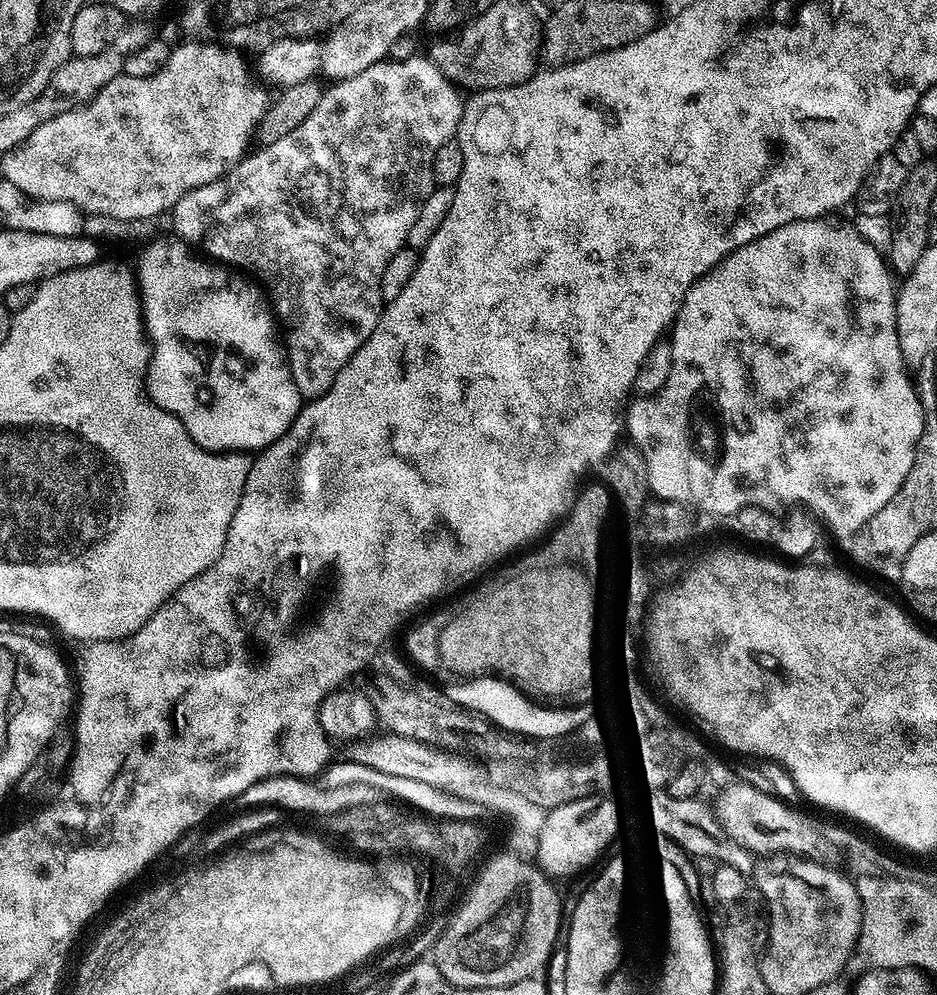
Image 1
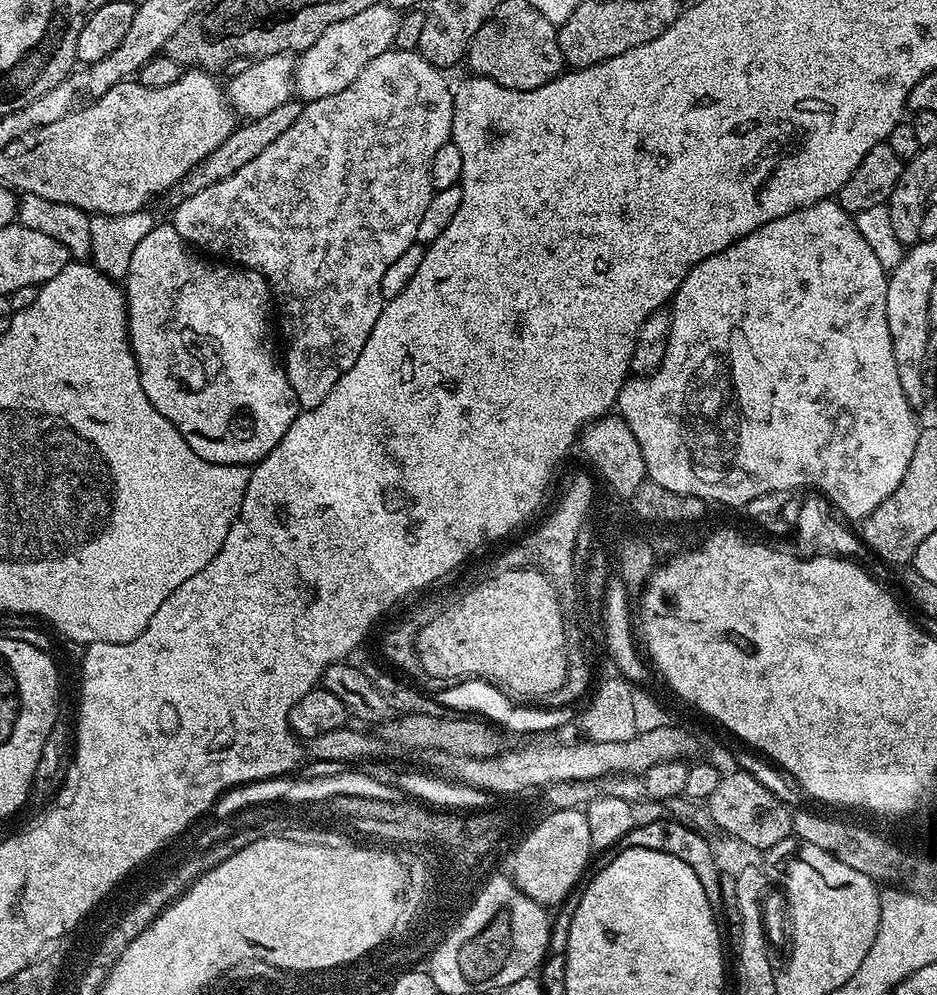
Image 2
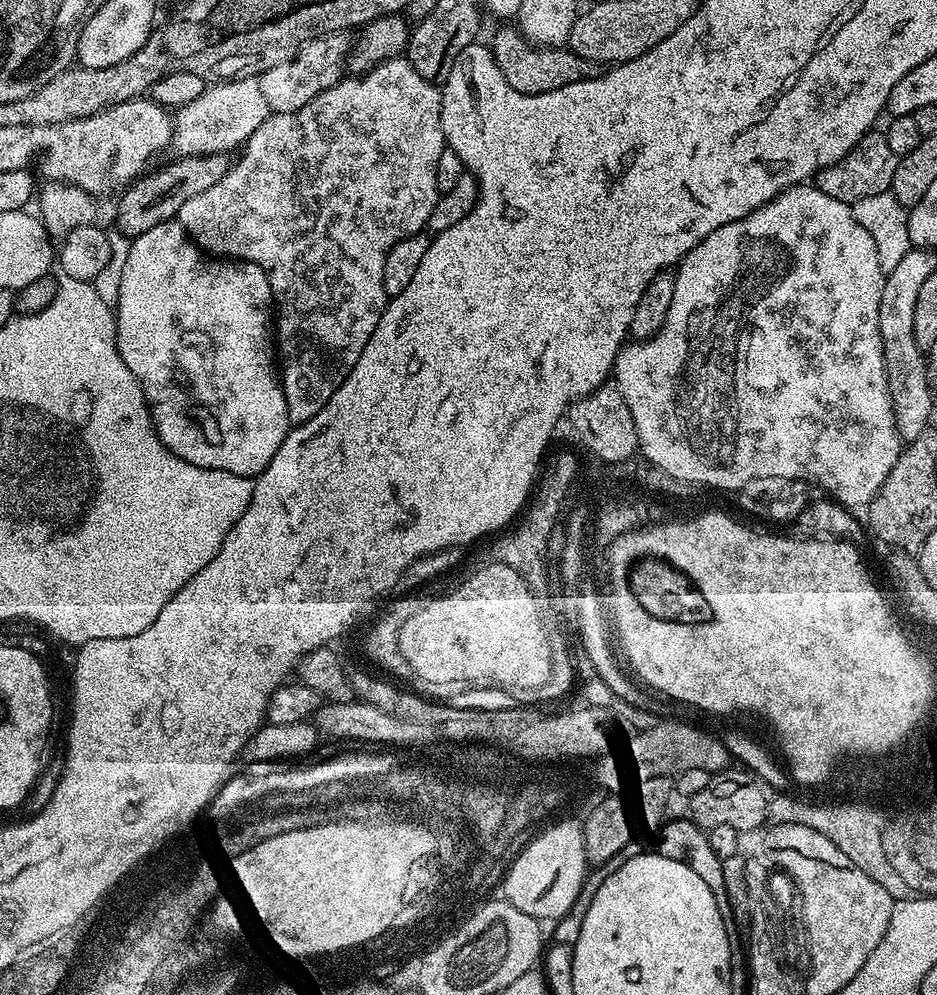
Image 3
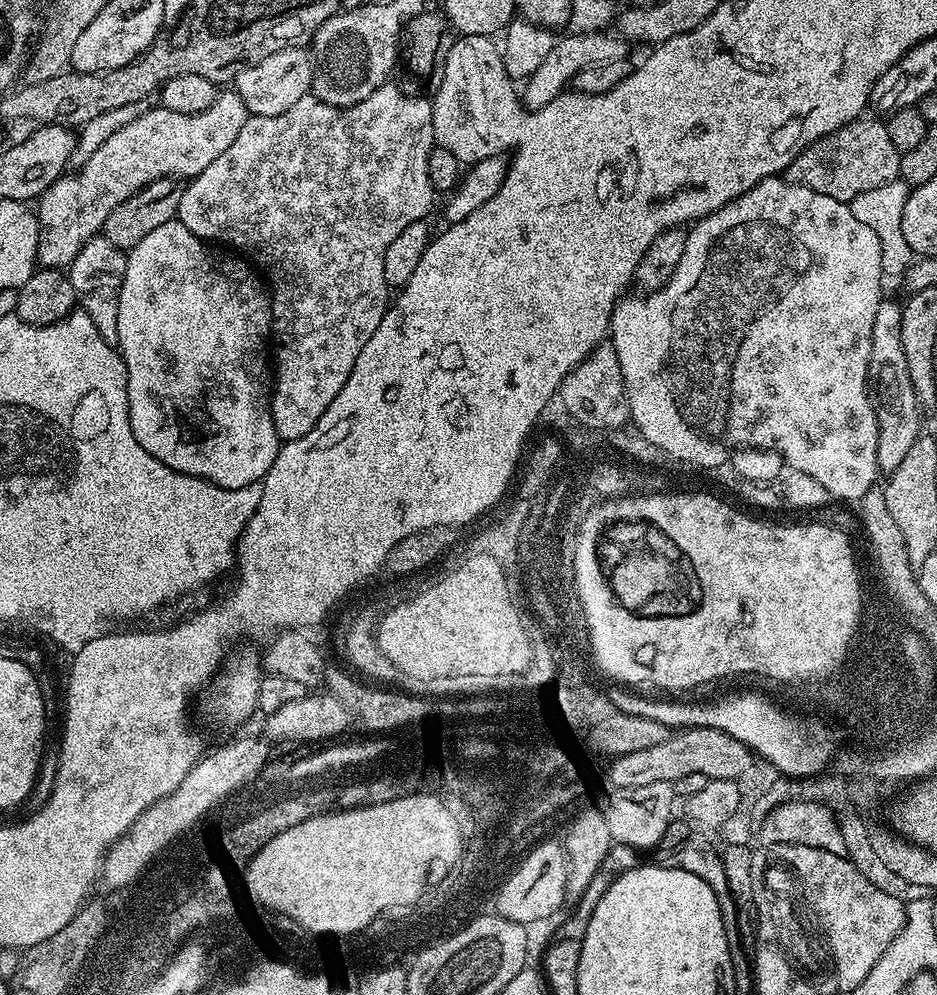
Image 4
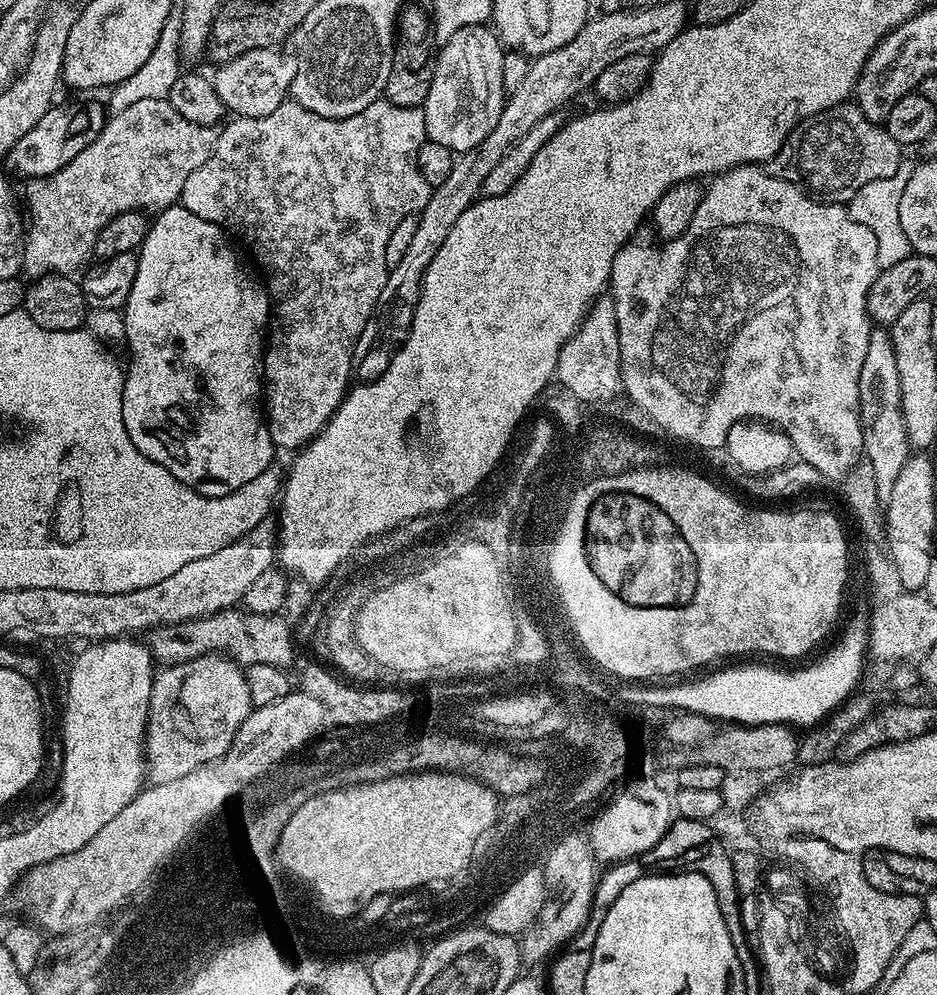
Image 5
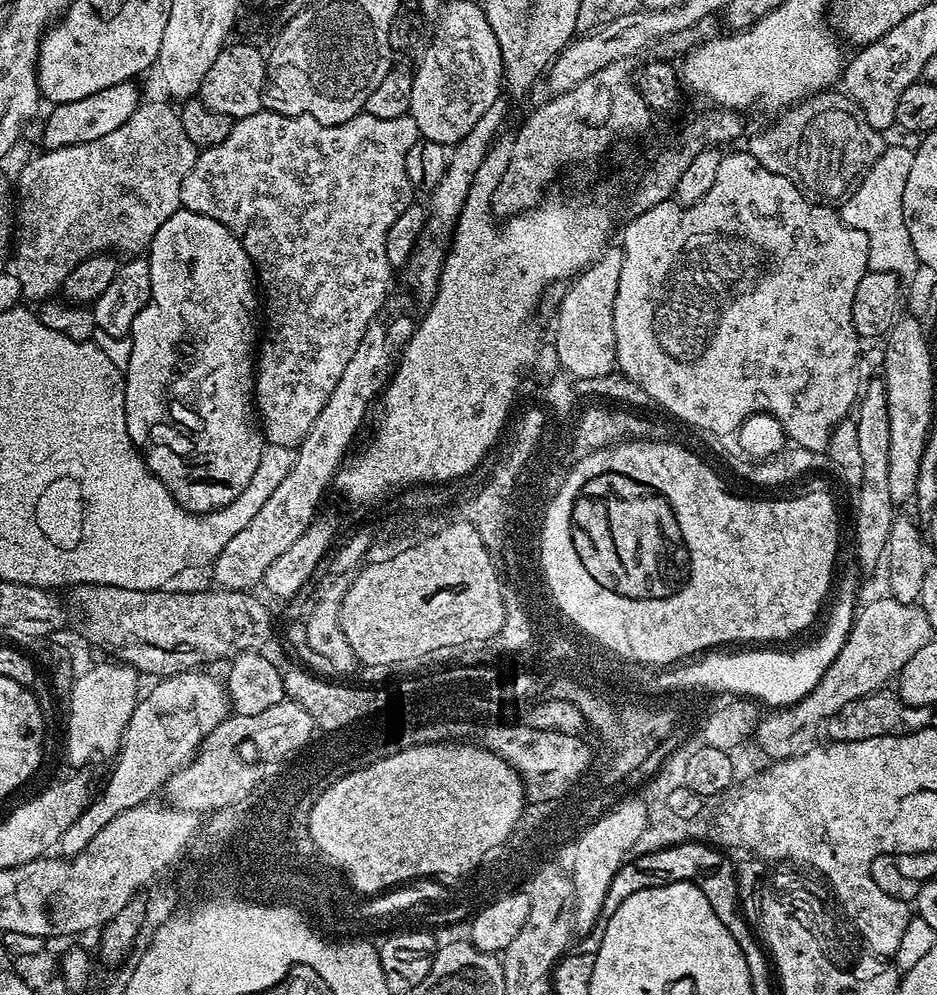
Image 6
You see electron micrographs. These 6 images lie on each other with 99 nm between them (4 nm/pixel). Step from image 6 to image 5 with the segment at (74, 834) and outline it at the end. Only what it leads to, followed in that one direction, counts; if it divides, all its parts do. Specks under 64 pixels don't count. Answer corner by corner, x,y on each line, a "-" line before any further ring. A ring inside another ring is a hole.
223,654
161,667
152,677
148,727
144,729
146,776
152,784
183,778
201,765
227,757
234,734
253,715
245,669

